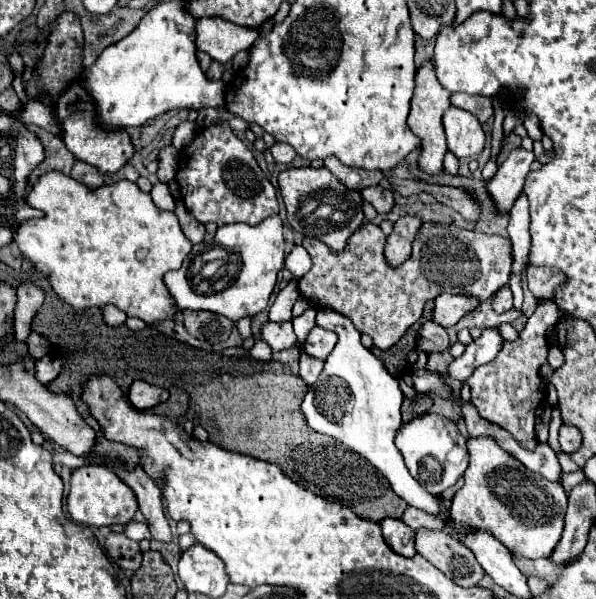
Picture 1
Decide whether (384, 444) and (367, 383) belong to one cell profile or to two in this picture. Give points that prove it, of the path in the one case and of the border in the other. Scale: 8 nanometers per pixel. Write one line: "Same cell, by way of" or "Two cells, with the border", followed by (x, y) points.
Same cell, by way of (382, 414)

